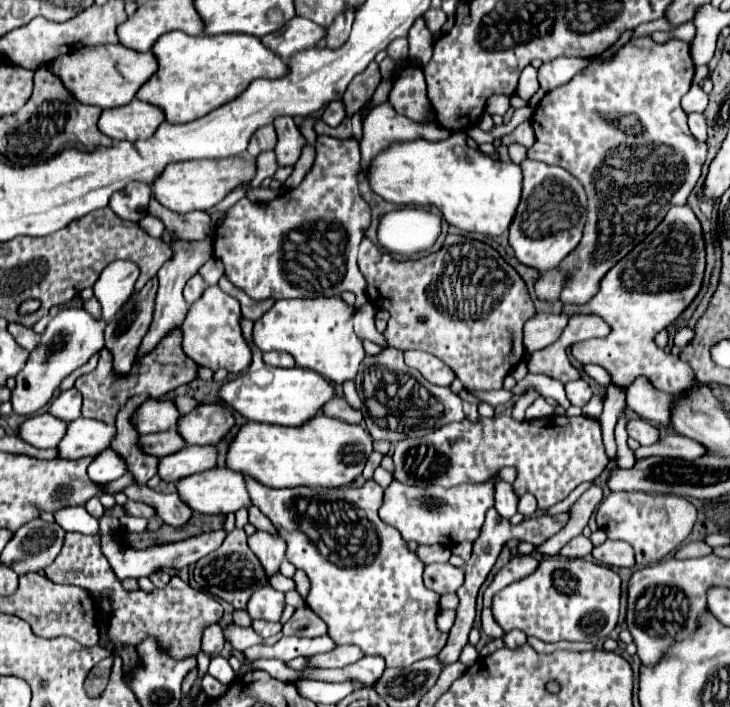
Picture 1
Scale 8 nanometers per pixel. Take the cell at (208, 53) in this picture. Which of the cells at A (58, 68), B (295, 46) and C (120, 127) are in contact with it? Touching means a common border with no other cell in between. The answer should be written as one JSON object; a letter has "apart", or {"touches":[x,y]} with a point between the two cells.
{"A":{"touches":[152,74]},"B":{"touches":[273,51]},"C":{"touches":[154,105]}}

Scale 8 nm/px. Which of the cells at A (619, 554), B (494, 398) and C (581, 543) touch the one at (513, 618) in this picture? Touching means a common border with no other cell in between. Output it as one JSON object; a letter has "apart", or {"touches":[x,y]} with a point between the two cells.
{"A":{"touches":[603,564]},"B":"apart","C":{"touches":[578,557]}}

